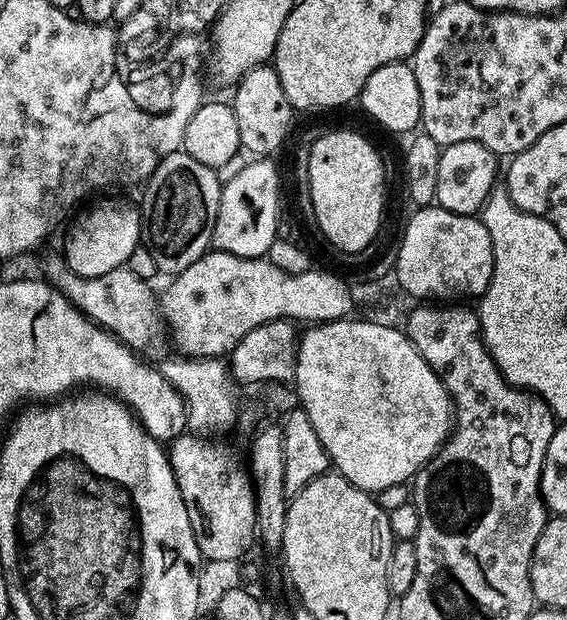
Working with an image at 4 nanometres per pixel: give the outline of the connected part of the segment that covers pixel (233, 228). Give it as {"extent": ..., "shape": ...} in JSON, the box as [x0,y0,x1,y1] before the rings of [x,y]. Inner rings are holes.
{"extent":[212,157,282,257],"shape":[[[254,157],[234,176],[222,184],[218,202],[218,220],[212,233],[212,247],[243,257],[266,257],[270,246],[279,238],[278,210],[282,207],[282,195],[278,192],[278,167],[270,157]]]}

